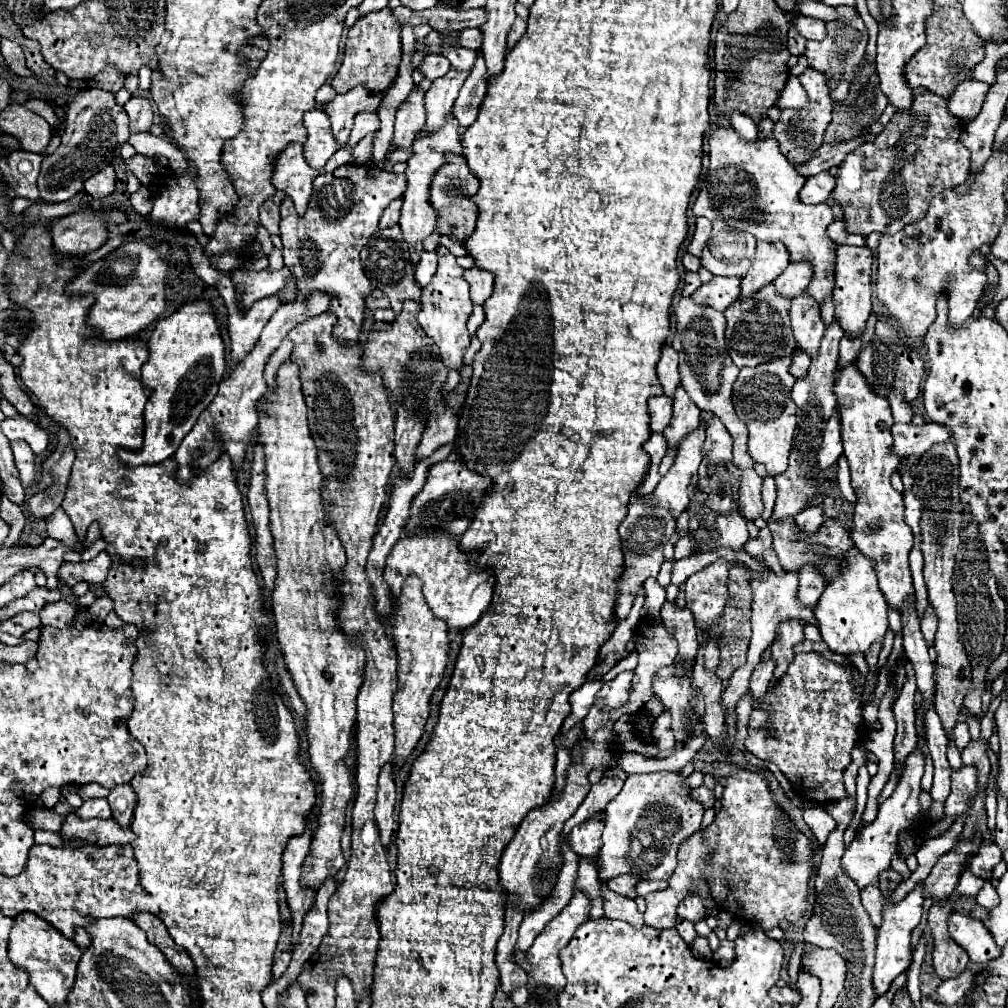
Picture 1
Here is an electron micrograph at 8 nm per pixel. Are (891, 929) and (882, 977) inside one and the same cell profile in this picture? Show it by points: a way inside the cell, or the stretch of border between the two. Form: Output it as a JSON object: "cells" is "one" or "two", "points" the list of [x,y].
{"cells":"one","points":[[886,971]]}

